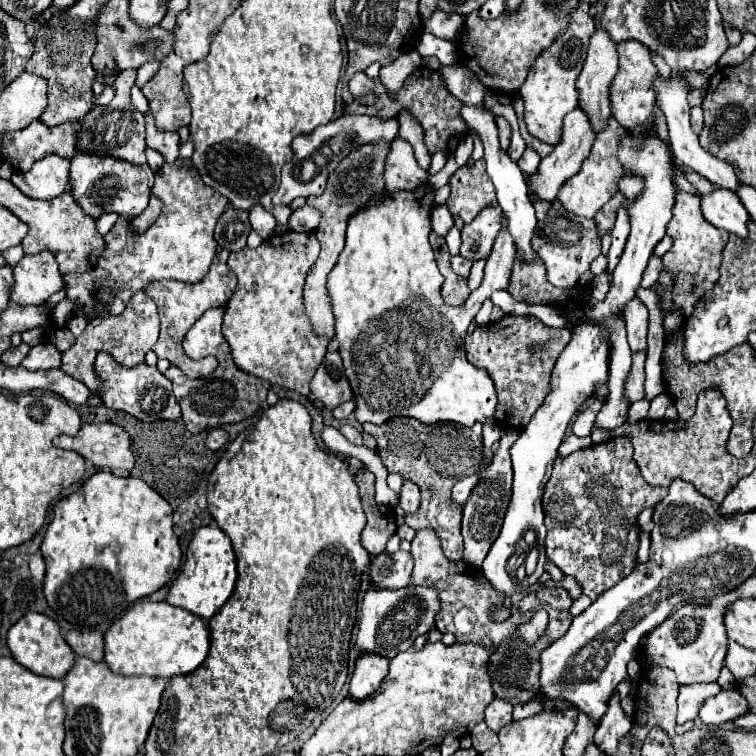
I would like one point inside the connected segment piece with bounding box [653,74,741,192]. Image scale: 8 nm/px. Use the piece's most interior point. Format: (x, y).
(671, 93)

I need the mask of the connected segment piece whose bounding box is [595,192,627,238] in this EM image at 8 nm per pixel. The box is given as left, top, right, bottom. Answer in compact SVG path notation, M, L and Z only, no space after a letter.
M617 192L617 194L599 210L599 214L595 216L599 238L603 238L607 232L613 230L613 224L615 224L615 218L617 218L617 210L623 206L623 202L627 202L627 198L625 198L621 192Z

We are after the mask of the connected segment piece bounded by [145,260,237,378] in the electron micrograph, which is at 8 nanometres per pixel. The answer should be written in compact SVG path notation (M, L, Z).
M215 260L209 268L209 272L205 274L203 280L195 282L195 284L183 284L177 280L159 280L159 282L151 282L145 292L155 300L155 304L159 306L159 318L161 318L161 330L159 330L159 340L153 346L153 352L157 354L157 358L165 358L171 364L177 364L185 376L189 378L203 378L209 376L215 368L217 368L217 360L215 358L207 358L201 362L195 362L191 358L185 356L183 348L181 348L181 340L183 334L187 334L187 330L199 320L199 316L203 312L207 312L209 308L221 308L223 304L227 304L227 300L231 298L233 290L235 290L235 274L229 270L229 266L225 262Z

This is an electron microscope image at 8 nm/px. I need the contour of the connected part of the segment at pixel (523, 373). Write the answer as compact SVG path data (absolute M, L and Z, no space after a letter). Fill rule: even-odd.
M503 316L497 322L475 328L473 334L465 336L467 358L477 366L487 370L491 376L499 406L495 410L495 424L499 428L509 426L523 430L537 408L549 394L551 374L559 356L569 342L569 332L565 328L549 328L535 316Z

